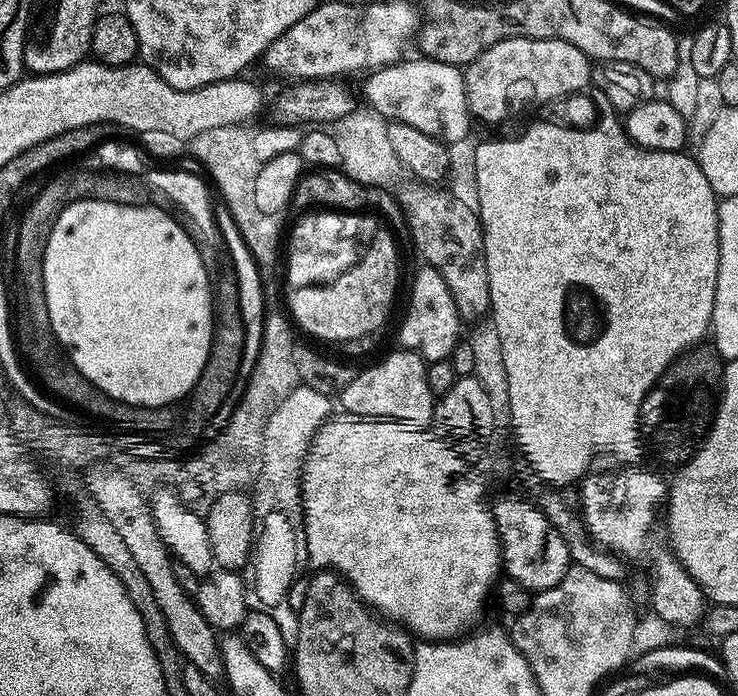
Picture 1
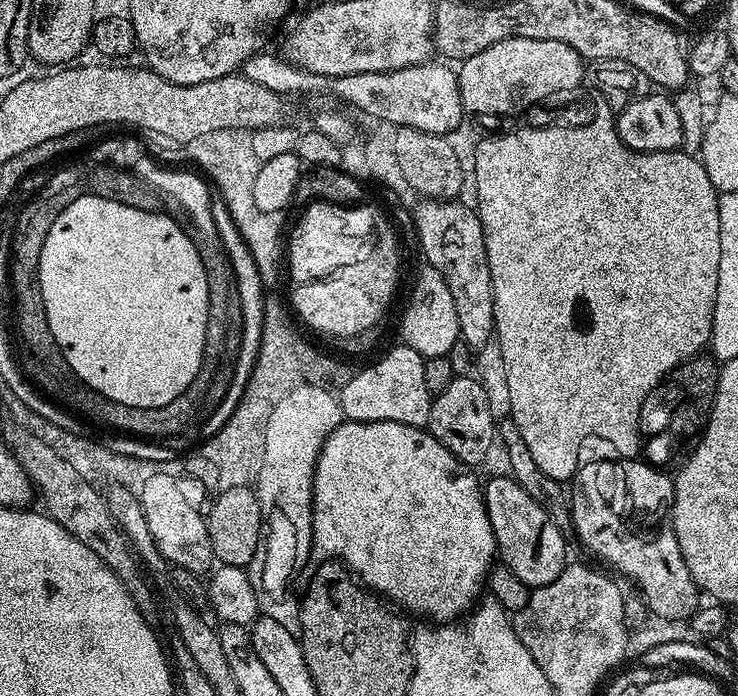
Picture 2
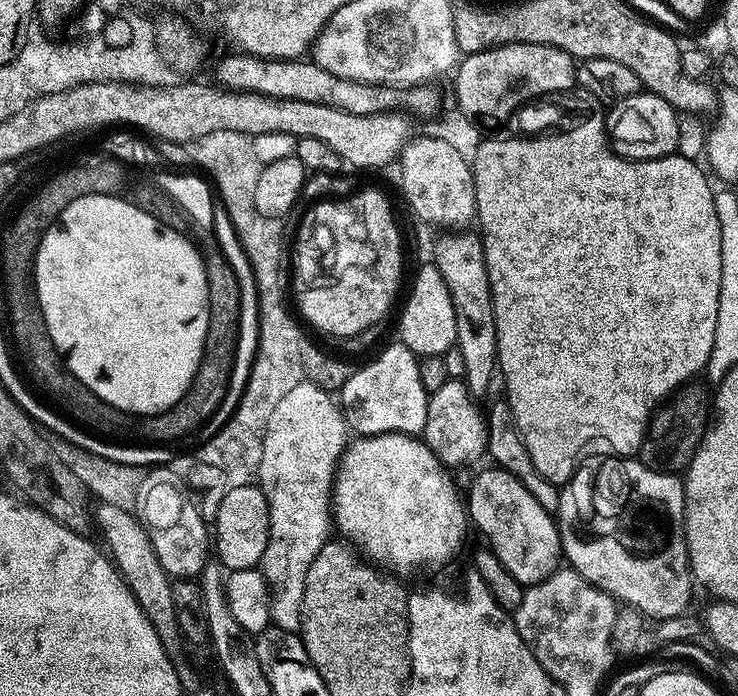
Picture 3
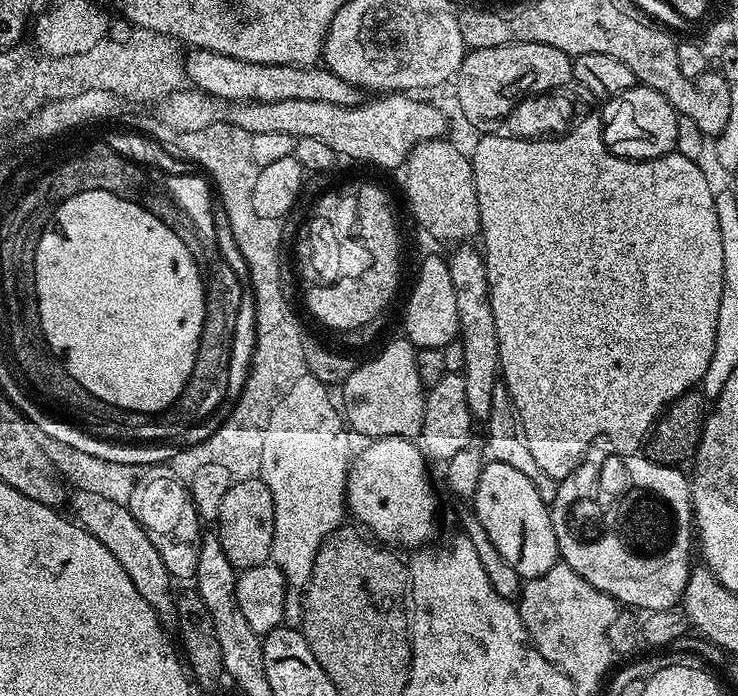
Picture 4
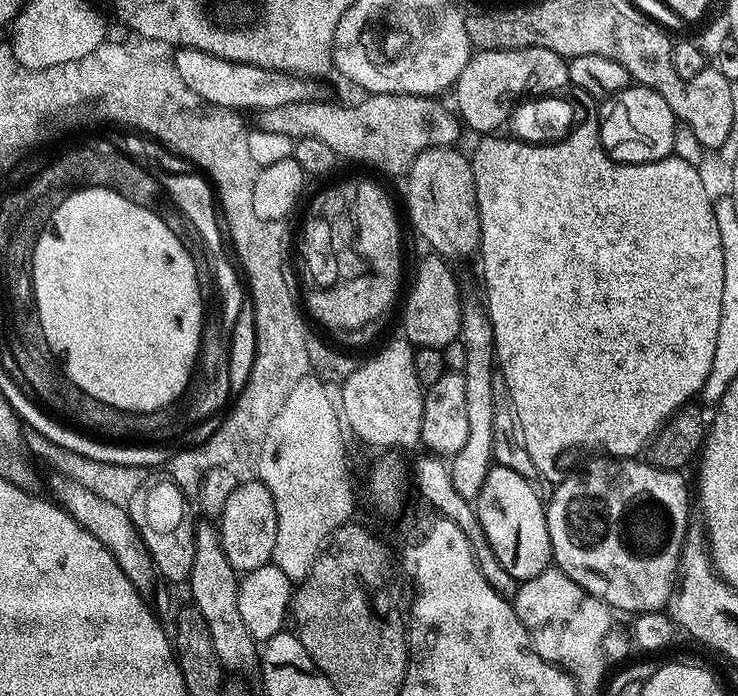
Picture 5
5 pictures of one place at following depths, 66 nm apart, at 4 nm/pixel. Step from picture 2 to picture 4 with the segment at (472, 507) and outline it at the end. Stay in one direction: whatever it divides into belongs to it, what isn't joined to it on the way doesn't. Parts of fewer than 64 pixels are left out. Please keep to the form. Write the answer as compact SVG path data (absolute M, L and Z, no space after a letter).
M383 436L365 444L368 445L357 456L355 453L348 465L348 481L344 487L347 515L353 516L361 529L369 528L381 540L381 545L405 544L411 550L427 545L424 543L436 532L436 492L428 477L430 464L423 451L411 439L400 436Z

